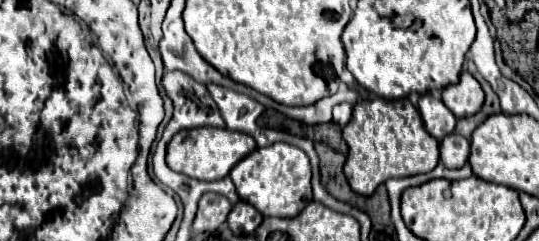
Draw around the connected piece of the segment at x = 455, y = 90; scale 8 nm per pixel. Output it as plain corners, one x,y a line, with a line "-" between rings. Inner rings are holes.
461,73
457,85
449,85
443,89
443,103
453,111
457,119
475,115
485,101
485,93
477,79
471,73

